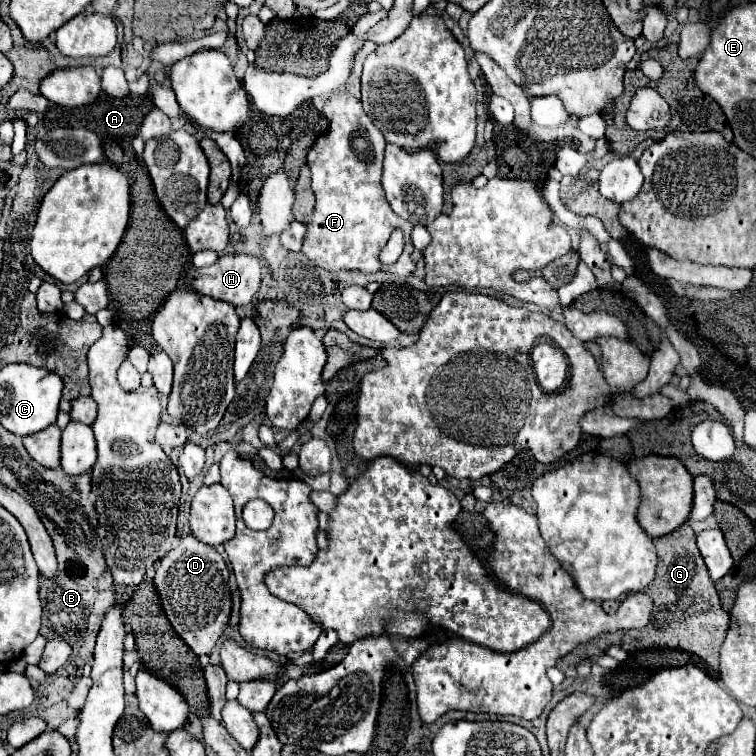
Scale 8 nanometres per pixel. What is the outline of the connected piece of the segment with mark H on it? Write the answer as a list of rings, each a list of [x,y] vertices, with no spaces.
[[[225,255],[225,257],[219,257],[211,267],[205,267],[205,269],[191,267],[187,271],[187,279],[197,293],[241,307],[241,305],[251,303],[259,291],[261,263],[257,257],[251,257],[251,255]]]

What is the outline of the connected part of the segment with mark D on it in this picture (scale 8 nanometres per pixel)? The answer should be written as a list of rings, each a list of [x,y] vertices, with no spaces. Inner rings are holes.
[[[193,535],[181,537],[177,545],[161,559],[153,585],[175,633],[193,649],[195,655],[209,655],[231,619],[229,571],[217,549],[203,545]]]

